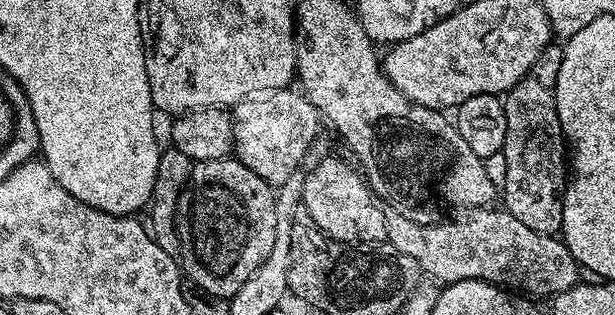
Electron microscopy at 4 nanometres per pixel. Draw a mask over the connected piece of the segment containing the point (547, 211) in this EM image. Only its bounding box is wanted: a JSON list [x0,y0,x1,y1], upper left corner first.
[500,42,567,236]

